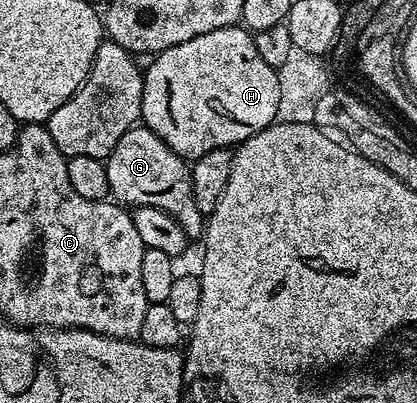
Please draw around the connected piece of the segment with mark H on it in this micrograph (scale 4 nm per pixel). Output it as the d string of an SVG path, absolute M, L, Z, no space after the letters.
M233 26L222 30L210 30L210 34L198 34L182 46L159 53L144 72L144 93L142 94L143 127L148 128L174 154L191 162L210 150L238 146L254 133L277 123L279 102L279 74L258 54L253 33L243 26Z

